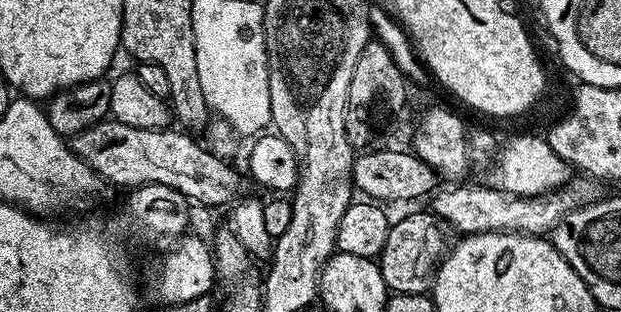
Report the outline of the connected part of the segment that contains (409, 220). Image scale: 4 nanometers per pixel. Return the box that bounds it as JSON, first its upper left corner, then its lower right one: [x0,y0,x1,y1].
[379,210,447,295]

